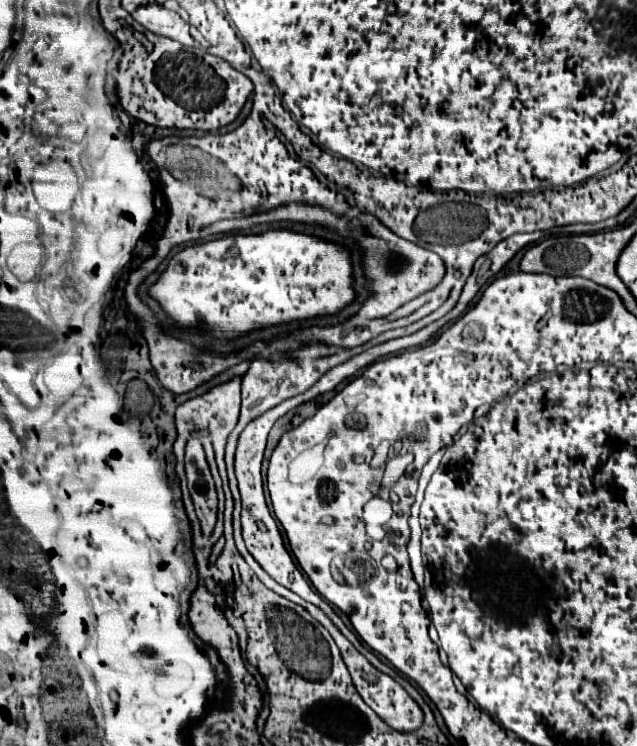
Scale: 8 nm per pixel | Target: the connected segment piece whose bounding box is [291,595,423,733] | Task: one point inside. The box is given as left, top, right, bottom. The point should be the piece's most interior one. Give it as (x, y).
(386, 697)

